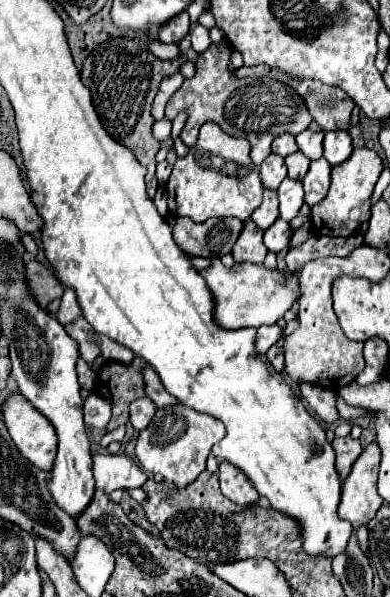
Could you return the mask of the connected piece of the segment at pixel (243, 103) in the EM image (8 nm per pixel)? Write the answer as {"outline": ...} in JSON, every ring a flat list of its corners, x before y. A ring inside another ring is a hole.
{"outline":[[212,43,196,61,196,73,192,79,184,79,182,87,170,97,166,105,166,117,174,119,180,111,188,111,188,121,180,133,182,141,192,147,198,139,198,131,206,121,218,123,226,133,244,137,252,145,252,161,258,165,270,153,270,143,286,133,302,133,312,123,304,99,286,83,276,79,238,79,230,71,230,43]]}

